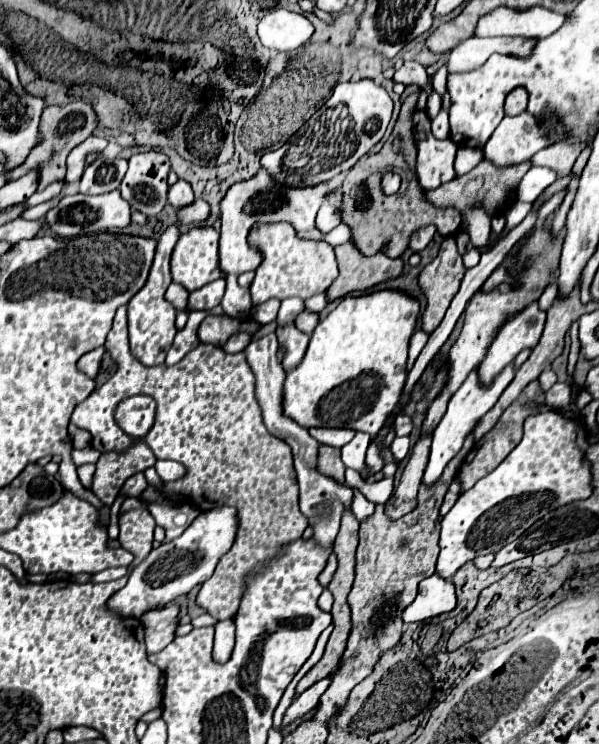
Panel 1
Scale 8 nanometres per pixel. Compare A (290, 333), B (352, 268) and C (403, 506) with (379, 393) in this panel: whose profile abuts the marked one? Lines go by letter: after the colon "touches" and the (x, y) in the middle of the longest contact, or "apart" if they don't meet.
A: touches (303, 356)
B: touches (350, 293)
C: apart

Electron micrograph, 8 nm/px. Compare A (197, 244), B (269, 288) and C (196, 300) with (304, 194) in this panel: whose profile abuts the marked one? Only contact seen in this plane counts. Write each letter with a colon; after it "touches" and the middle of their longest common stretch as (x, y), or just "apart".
A: touches (218, 256)
B: touches (266, 222)
C: touches (224, 290)

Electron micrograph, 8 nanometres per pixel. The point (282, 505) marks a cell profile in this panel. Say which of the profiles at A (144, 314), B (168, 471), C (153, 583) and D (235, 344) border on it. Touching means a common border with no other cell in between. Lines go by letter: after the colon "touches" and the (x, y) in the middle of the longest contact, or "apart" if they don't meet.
A: touches (130, 347)
B: touches (178, 477)
C: touches (231, 544)
D: touches (230, 353)

